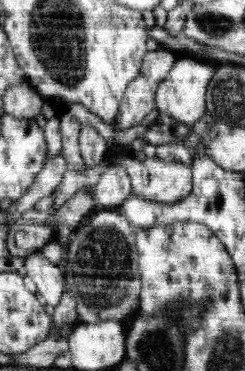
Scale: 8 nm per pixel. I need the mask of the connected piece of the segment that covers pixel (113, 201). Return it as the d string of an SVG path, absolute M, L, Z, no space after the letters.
M110 168L94 186L97 206L106 210L116 210L133 193L131 179L121 168Z

